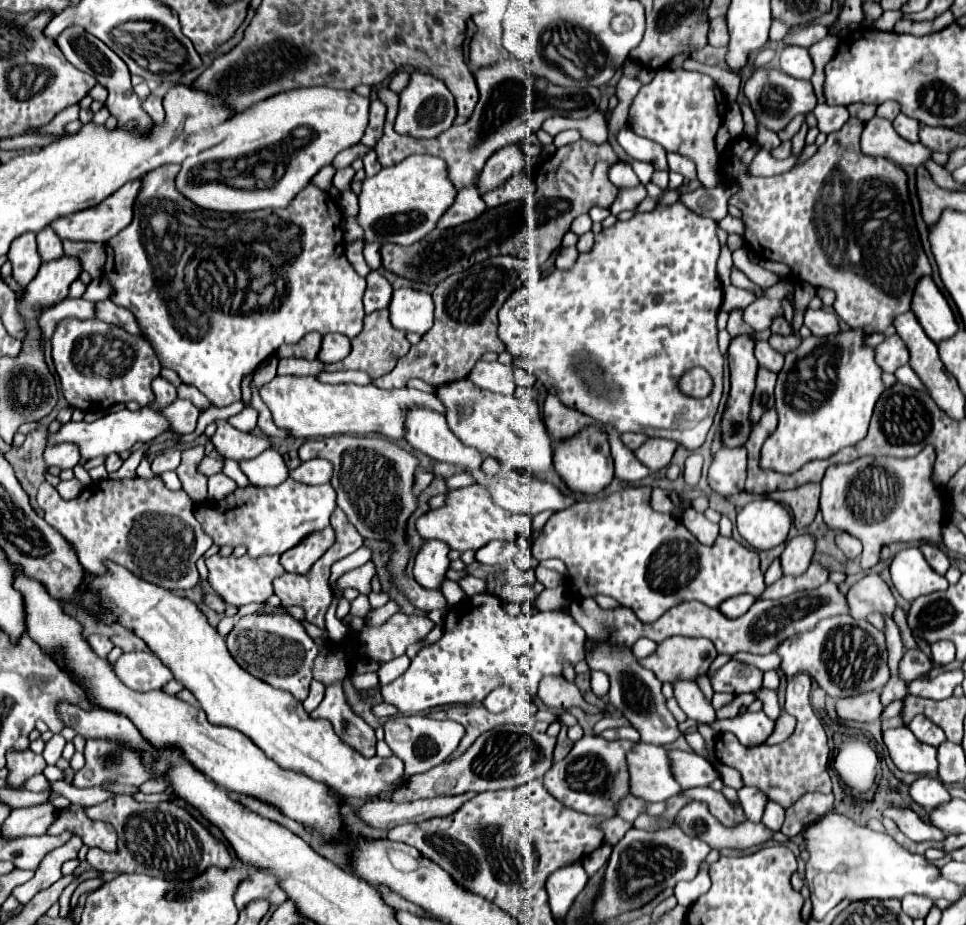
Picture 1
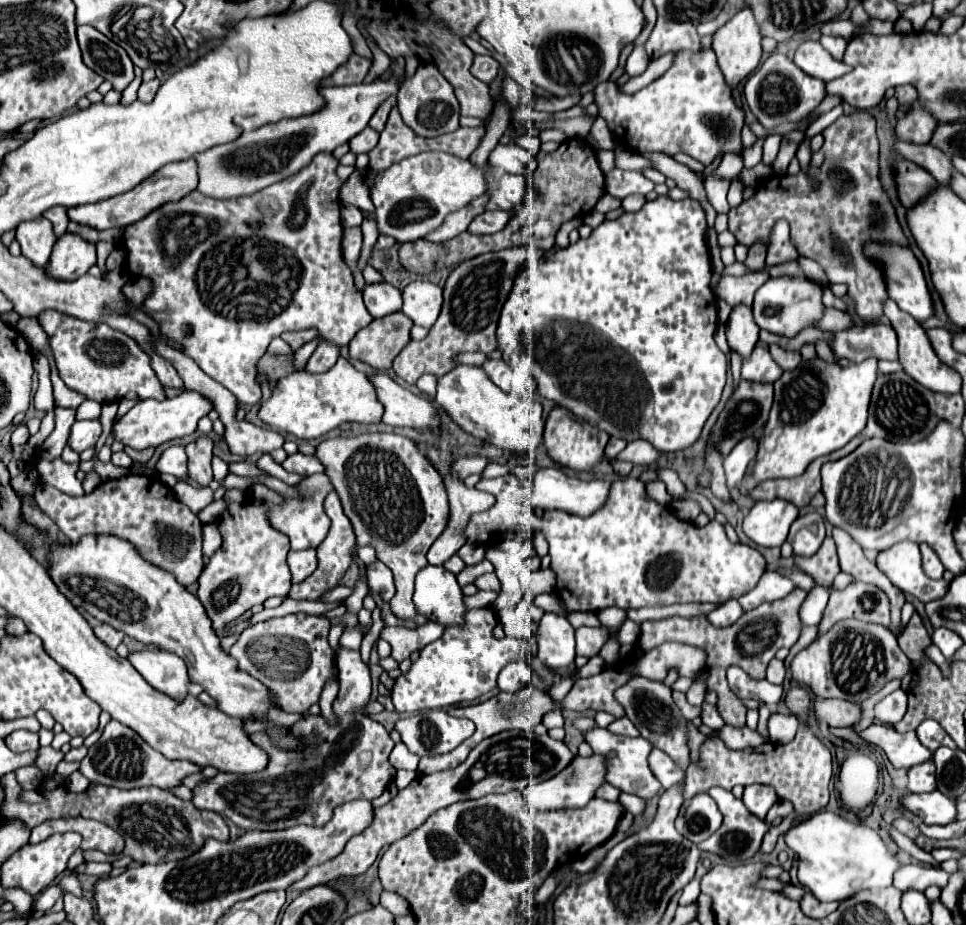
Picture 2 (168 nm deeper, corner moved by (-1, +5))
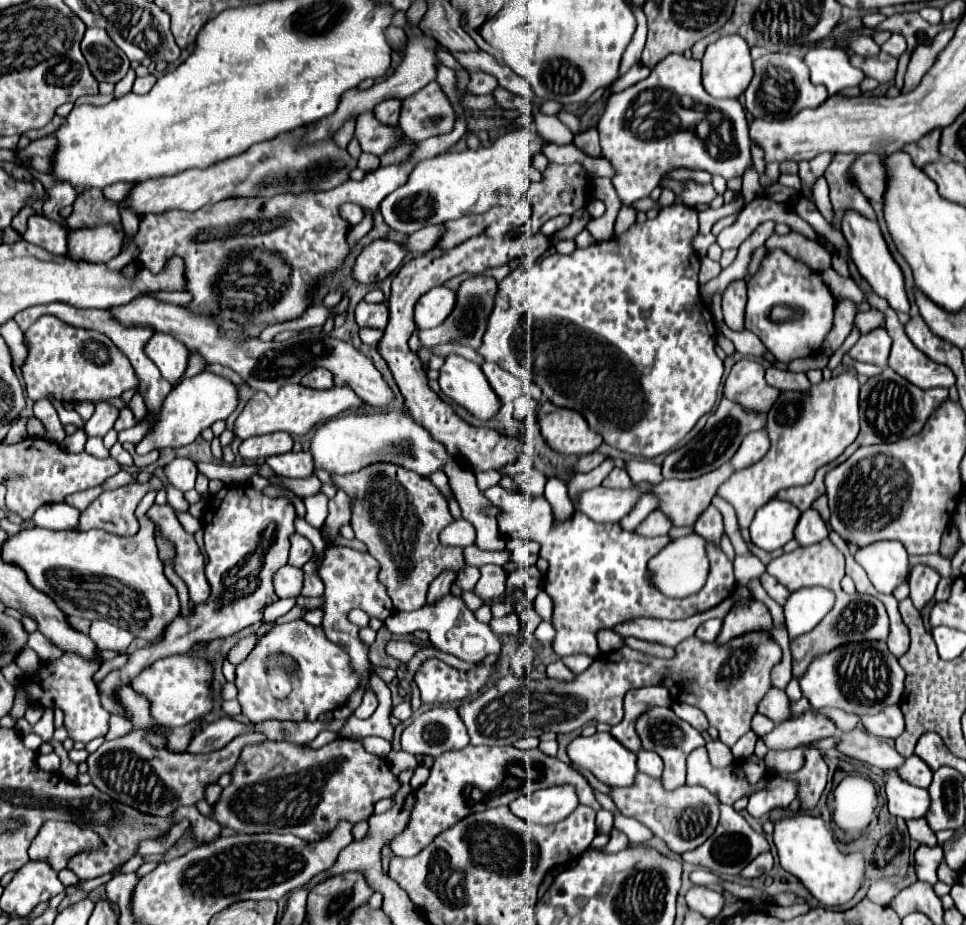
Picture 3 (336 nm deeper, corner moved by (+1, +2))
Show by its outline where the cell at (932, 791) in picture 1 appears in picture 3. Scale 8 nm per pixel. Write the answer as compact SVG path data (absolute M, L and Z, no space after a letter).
M911 755L901 767L899 767L899 777L915 787L921 787L921 789L927 789L931 785L931 777L933 777L933 771L927 763L923 763L921 757L917 755Z

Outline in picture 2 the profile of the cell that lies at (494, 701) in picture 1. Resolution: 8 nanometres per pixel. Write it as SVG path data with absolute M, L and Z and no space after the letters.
M519 660L519 662L511 662L501 670L497 686L499 690L521 690L521 686L527 686L531 682L531 678L533 678L531 666Z

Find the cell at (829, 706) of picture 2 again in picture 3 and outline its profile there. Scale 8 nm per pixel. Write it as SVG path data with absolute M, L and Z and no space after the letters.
M811 709L799 717L775 725L775 729L767 733L763 741L769 749L793 749L831 735L837 735L837 725L829 717Z

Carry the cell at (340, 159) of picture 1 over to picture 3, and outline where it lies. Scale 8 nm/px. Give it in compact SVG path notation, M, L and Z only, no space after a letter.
M365 113L357 119L357 127L355 127L355 139L359 141L361 149L365 153L373 153L373 155L383 155L387 149L391 149L391 145L395 145L395 137L399 137L399 127L389 127L379 123L373 113Z

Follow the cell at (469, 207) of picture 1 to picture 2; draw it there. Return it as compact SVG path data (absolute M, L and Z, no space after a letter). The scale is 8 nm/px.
M495 210L495 212L483 212L479 214L471 226L469 226L469 232L471 234L495 234L499 230L505 228L505 224L511 220L511 212L505 212L505 210Z

